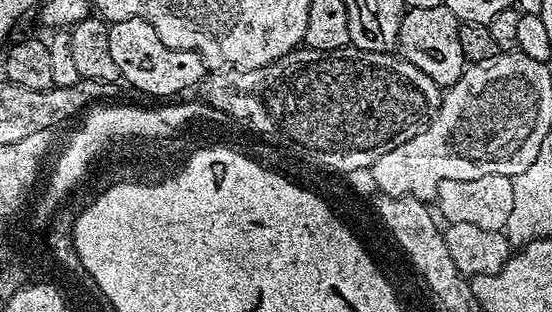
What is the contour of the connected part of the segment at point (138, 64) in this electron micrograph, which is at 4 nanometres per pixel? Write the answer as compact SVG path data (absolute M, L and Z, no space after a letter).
M125 19L112 21L109 25L109 52L113 55L113 63L117 63L120 78L128 81L139 93L148 93L151 97L159 99L175 99L186 89L194 90L205 76L203 60L193 51L165 47L149 27L141 19Z

